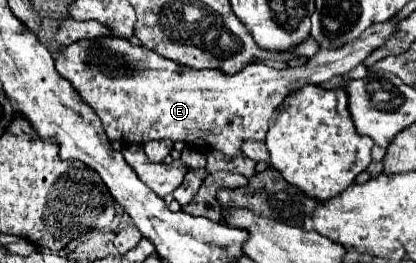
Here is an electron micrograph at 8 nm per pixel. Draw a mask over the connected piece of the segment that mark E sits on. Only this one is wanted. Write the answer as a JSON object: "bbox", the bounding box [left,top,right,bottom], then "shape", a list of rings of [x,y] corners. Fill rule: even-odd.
{"bbox":[56,19,398,157],"shape":[[[398,19],[372,25],[354,43],[336,51],[320,49],[306,65],[274,69],[252,63],[242,73],[220,73],[216,69],[188,69],[166,57],[158,57],[144,45],[132,45],[124,37],[96,37],[76,41],[60,51],[56,71],[66,77],[82,99],[98,113],[110,141],[142,143],[170,139],[196,145],[206,151],[222,151],[236,157],[244,141],[264,141],[268,121],[284,97],[308,83],[324,83],[344,75],[362,63],[372,51],[382,47],[396,33]]]}

